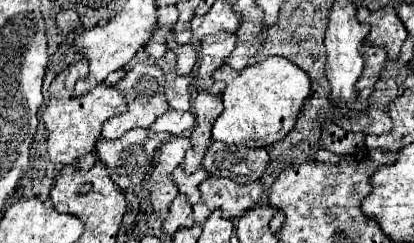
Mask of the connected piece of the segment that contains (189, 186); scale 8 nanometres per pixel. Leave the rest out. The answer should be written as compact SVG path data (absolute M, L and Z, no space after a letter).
M180 164L180 166L170 174L170 178L172 178L172 182L176 184L176 188L178 188L182 194L186 194L188 202L194 206L194 204L198 203L201 196L200 190L198 190L198 184L200 184L202 180L206 180L208 174L206 174L204 168L198 168L194 174L184 174L182 164Z

